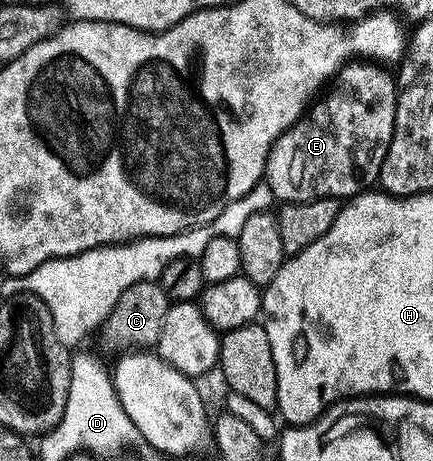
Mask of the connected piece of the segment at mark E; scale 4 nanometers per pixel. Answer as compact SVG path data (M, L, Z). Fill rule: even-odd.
M372 61L346 63L333 76L328 90L274 141L263 176L274 200L281 203L312 199L345 201L380 180L397 108L397 84L394 76L385 71L388 70L384 66Z

